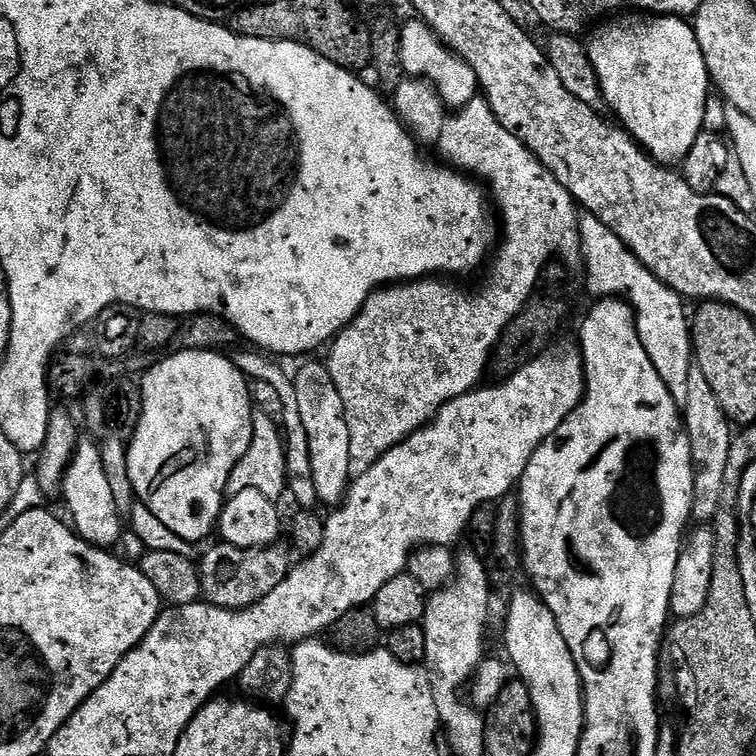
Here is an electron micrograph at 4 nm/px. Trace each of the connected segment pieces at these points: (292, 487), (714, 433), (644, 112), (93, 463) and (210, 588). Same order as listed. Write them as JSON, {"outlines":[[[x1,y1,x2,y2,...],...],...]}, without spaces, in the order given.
{"outlines":[[[248,350,252,352,240,352,235,353,234,359,241,373,248,379,254,382,262,381,270,383,270,386,274,387,274,390,281,395,281,401,284,406,283,410,283,422,282,422,282,434,285,438,285,454,284,454,284,466,286,469,286,488,287,491,292,491,294,499,300,503,299,507,304,510,312,510,317,507,318,501,316,499,316,491,314,490,314,478,312,477,312,471,310,470,310,448,309,439,306,435,306,428,302,424,302,414,299,413,298,394,294,391,293,377,285,370,278,366,269,355,262,353,258,350]],[[692,365,686,402,682,406,682,419,685,432,691,442,692,468,696,471,694,478,694,498,692,499,692,520,708,522,720,511,724,483,726,482,726,462,730,459,730,446,734,428,728,416,721,408,721,403,714,395,710,382,702,373,702,368]],[[620,14,615,18,609,19,609,24,601,23,596,33,592,36,592,41,587,41,586,47,590,54,590,62,594,66,594,70,600,79,600,88,604,92,605,105,616,111,619,123,625,132,629,133,633,140,652,157,653,160,665,165,676,166,684,161,686,154,690,154,690,146,694,146,694,142,698,138,698,134,705,131,704,115,708,112,708,88,710,89,710,77,708,75,708,67,706,66,706,58,702,54,702,50,696,41,695,27,687,19,679,16,662,16,659,14]],[[81,439,76,445,76,453,72,455,70,466,64,475,62,497,68,503,68,512,72,515,71,527,76,535,81,536,87,544,105,550,120,540,120,521,122,516,114,504,113,491,110,490,109,479,103,470,103,451,101,446,92,440]],[[216,542,198,560,203,599,215,608,253,608,259,600,266,598,266,594,270,594,270,590,282,586,294,567,293,553,282,545,277,542,267,548,238,548,233,544]]]}

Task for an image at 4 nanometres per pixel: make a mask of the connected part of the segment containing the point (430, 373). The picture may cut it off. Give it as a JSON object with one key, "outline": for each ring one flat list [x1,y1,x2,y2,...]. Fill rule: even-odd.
{"outline":[[476,95,465,108,459,109,458,114,449,119,446,126,442,126,438,151,444,155,442,160,445,165,471,174,486,185,491,203,498,209,502,239,495,249,487,269,488,277,476,300,452,284,443,284,440,278,378,288,331,345,332,353,326,359,326,367,334,378,334,386,338,386,338,394,342,394,342,406,350,426,350,474,353,478,366,474,366,470,370,470,378,458,423,428,446,402,465,396,483,381,480,379,484,371,490,368,501,334,525,304,533,299,532,291,536,283,541,283,550,261,559,252,579,253,582,248,576,201,564,189,562,182,554,178,552,171,518,137,502,127,483,95]]}

